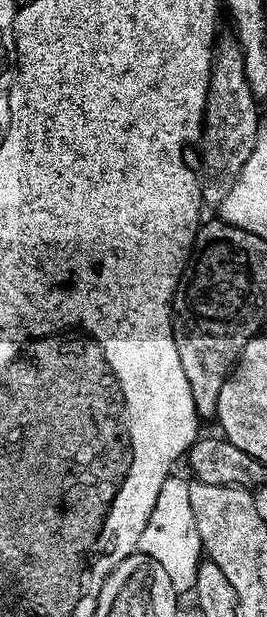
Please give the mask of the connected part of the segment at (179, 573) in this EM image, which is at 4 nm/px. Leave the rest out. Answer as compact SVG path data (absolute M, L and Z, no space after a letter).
M170 476L166 484L162 484L162 492L158 492L158 501L154 503L154 512L150 512L150 520L146 520L146 529L140 537L139 553L150 556L150 560L158 560L158 564L170 576L170 584L176 589L177 595L191 591L196 585L198 568L202 561L202 547L198 536L198 524L194 524L194 508L190 508L190 488L185 479Z

